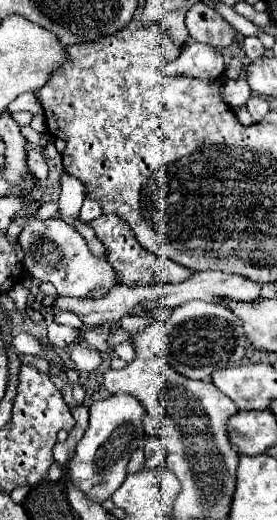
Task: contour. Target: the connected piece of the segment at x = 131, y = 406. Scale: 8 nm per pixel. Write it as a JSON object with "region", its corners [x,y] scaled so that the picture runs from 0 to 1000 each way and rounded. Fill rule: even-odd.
{"region":[[[430,756],[343,771],[321,783],[321,794],[321,821],[300,837],[300,848],[278,856],[271,883],[249,890],[249,913],[314,956],[329,956],[343,967],[365,967],[394,960],[415,940],[430,940],[458,913],[451,902],[473,871],[516,856],[523,783],[509,771],[495,771],[495,763]]]}

